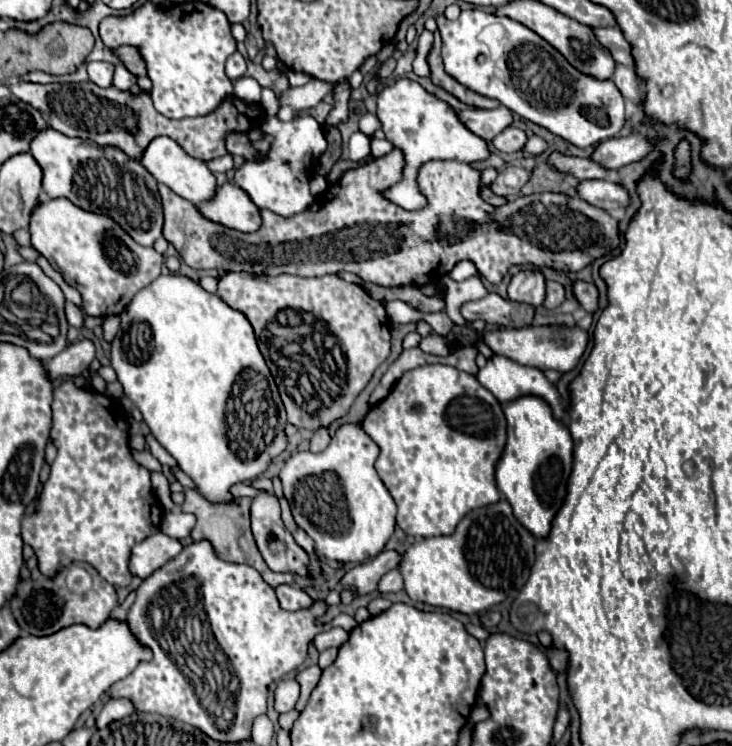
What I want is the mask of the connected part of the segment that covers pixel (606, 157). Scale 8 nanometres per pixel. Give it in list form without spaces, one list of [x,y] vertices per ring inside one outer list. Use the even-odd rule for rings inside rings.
[[[637,133],[637,135],[607,139],[599,143],[591,159],[607,169],[617,171],[629,163],[645,159],[653,149],[655,149],[655,141],[649,141],[645,135]]]

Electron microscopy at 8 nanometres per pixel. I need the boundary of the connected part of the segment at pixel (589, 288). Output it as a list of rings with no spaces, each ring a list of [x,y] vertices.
[[[575,281],[573,283],[573,291],[575,291],[575,297],[579,299],[581,307],[589,313],[595,313],[599,309],[599,303],[597,303],[597,297],[599,297],[599,291],[593,283],[583,283],[583,281]]]

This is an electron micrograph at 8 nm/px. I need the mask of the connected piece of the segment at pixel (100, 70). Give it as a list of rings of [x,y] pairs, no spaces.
[[[93,61],[87,65],[87,73],[89,73],[89,81],[97,83],[99,87],[109,87],[113,81],[115,65],[105,63],[105,61]]]

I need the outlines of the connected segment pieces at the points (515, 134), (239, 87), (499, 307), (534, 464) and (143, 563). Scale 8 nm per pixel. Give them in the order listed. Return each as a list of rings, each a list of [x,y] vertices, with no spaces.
[[[507,127],[505,131],[501,131],[501,135],[497,135],[497,139],[493,139],[495,149],[499,149],[503,153],[517,153],[525,147],[525,143],[527,143],[525,131],[517,129],[517,127]]]
[[[241,77],[233,85],[233,95],[239,99],[245,99],[245,101],[259,101],[261,85],[251,77]]]
[[[489,293],[479,301],[469,301],[461,307],[461,313],[467,321],[483,319],[489,325],[503,325],[503,327],[527,327],[533,323],[535,307],[527,303],[515,303],[509,299],[499,297],[497,293]]]
[[[521,397],[513,403],[507,403],[503,407],[507,417],[507,445],[501,457],[501,463],[497,465],[497,487],[509,501],[513,515],[519,519],[519,523],[533,533],[537,539],[545,539],[551,531],[551,523],[559,509],[565,503],[567,497],[567,483],[573,469],[573,441],[571,433],[565,429],[565,425],[557,419],[553,419],[553,413],[549,411],[549,405],[543,399],[537,397]]]
[[[165,533],[151,535],[149,539],[133,547],[129,569],[133,575],[147,579],[153,571],[161,569],[167,561],[175,559],[181,551],[183,551],[183,545],[177,539],[167,537]]]

